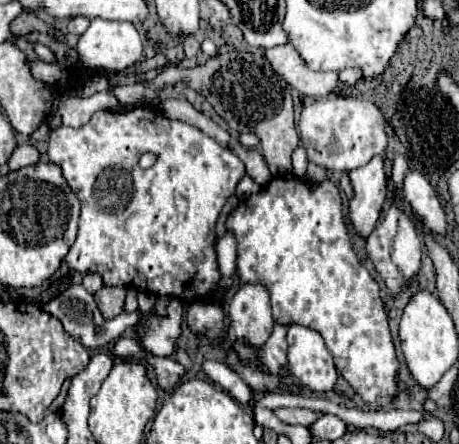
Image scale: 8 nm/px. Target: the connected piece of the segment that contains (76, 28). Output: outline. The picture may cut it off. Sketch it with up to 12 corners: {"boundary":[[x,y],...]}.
{"boundary":[[84,16],[70,18],[68,32],[82,34],[90,20]]}

